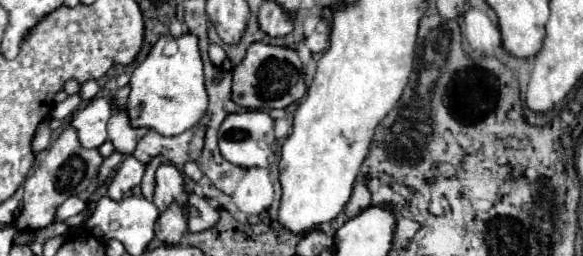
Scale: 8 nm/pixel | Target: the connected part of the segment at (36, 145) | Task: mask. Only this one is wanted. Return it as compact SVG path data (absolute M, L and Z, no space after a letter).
M44 120L42 124L40 124L40 128L36 130L36 136L34 136L34 140L32 140L32 152L34 154L40 154L42 150L46 150L48 148L48 144L50 144L50 134L52 134L52 130L48 128L48 122Z

